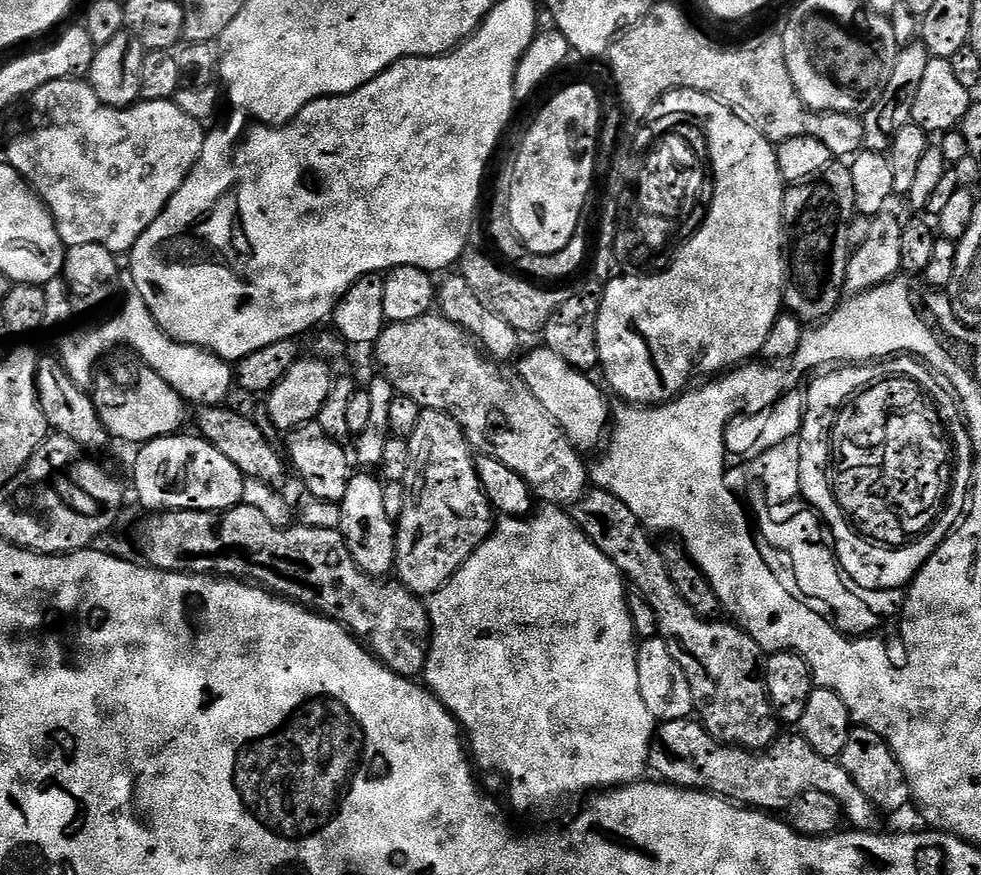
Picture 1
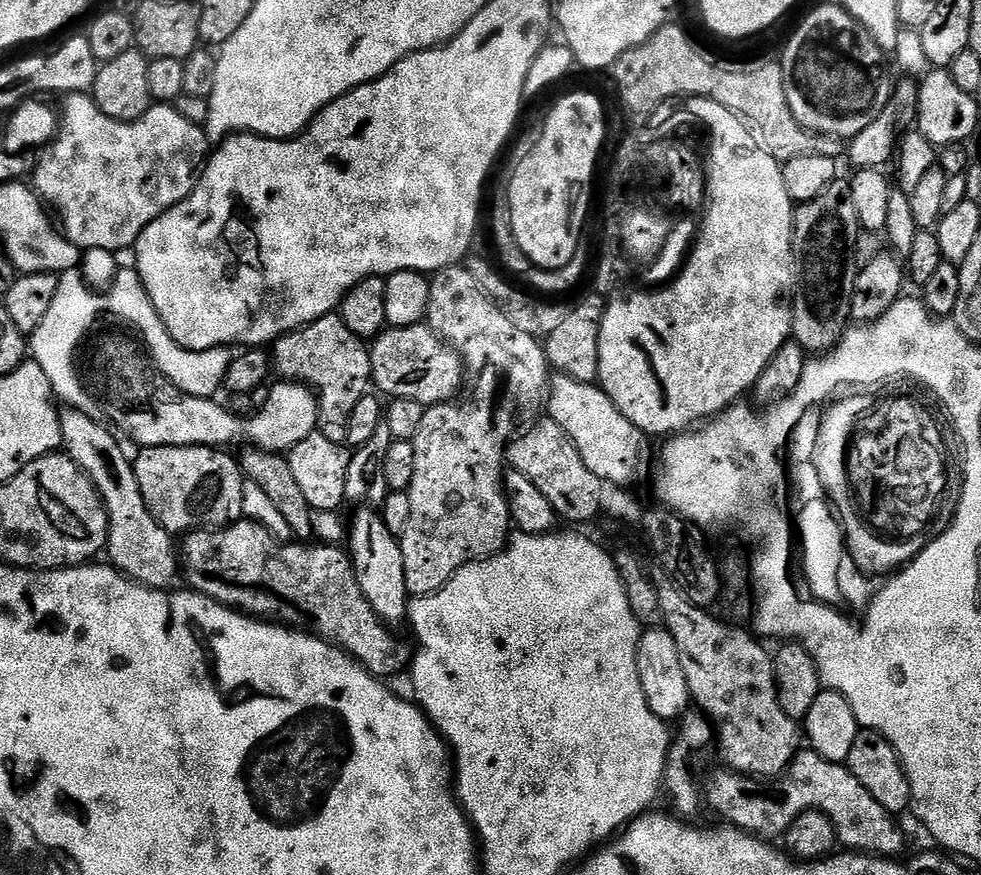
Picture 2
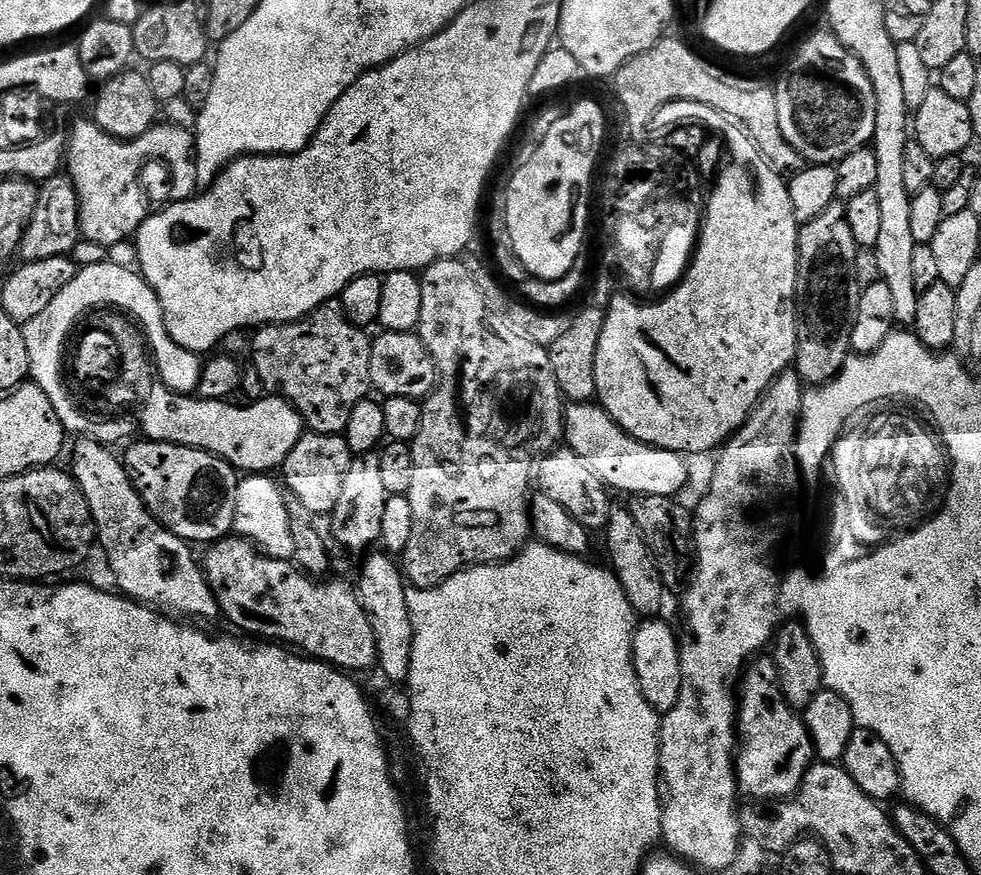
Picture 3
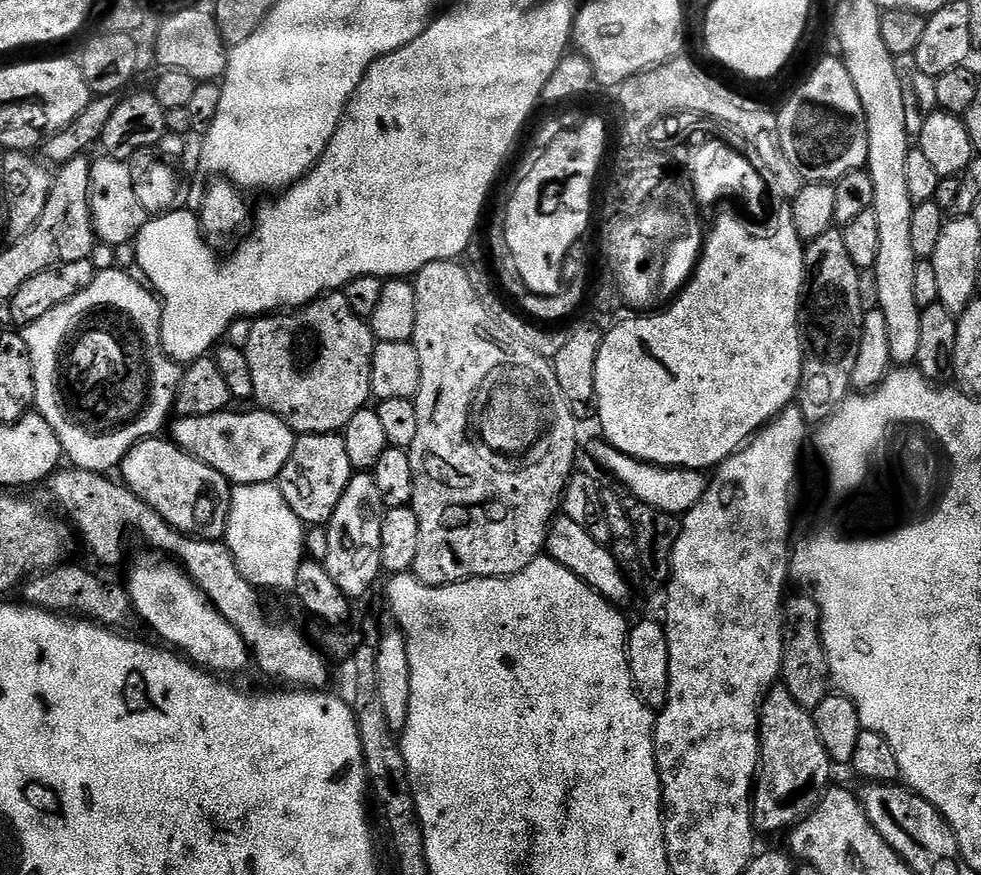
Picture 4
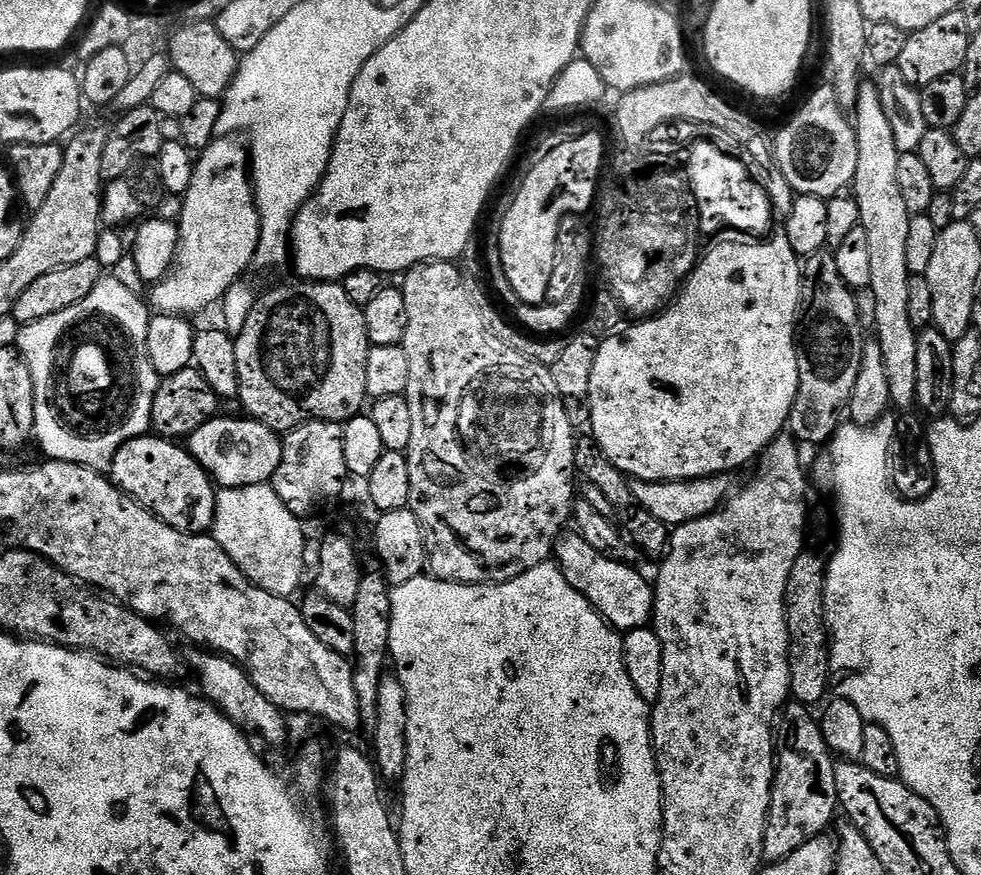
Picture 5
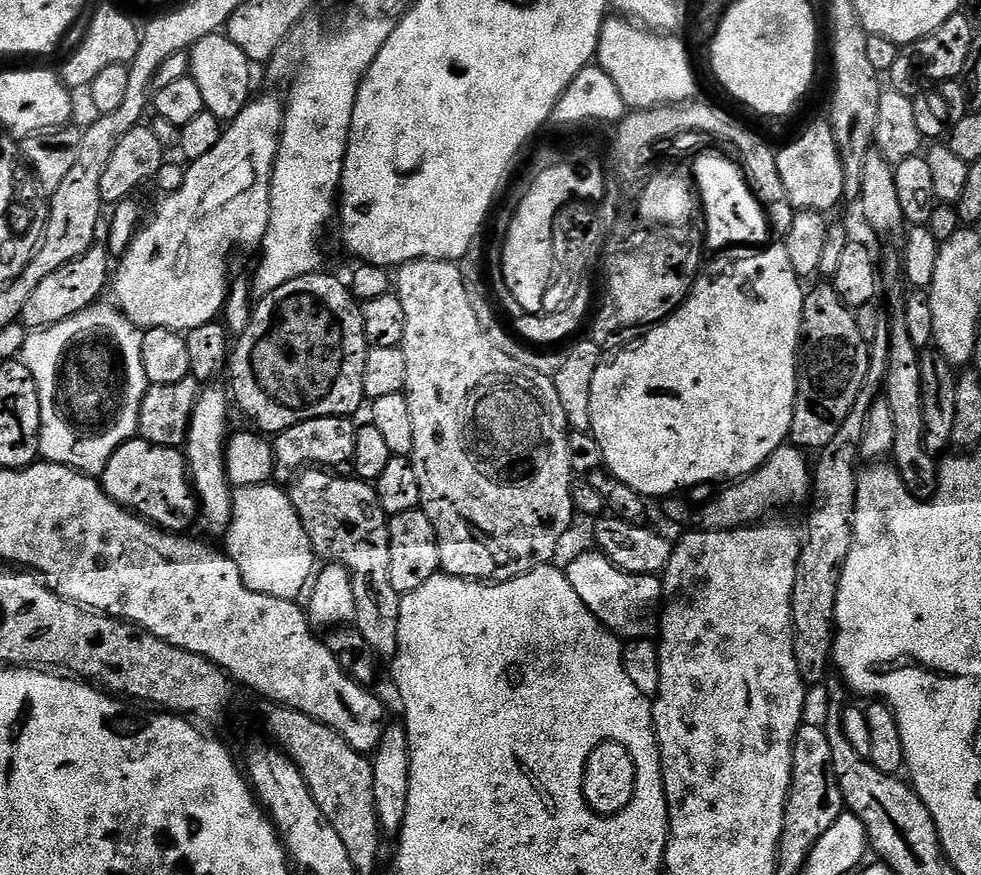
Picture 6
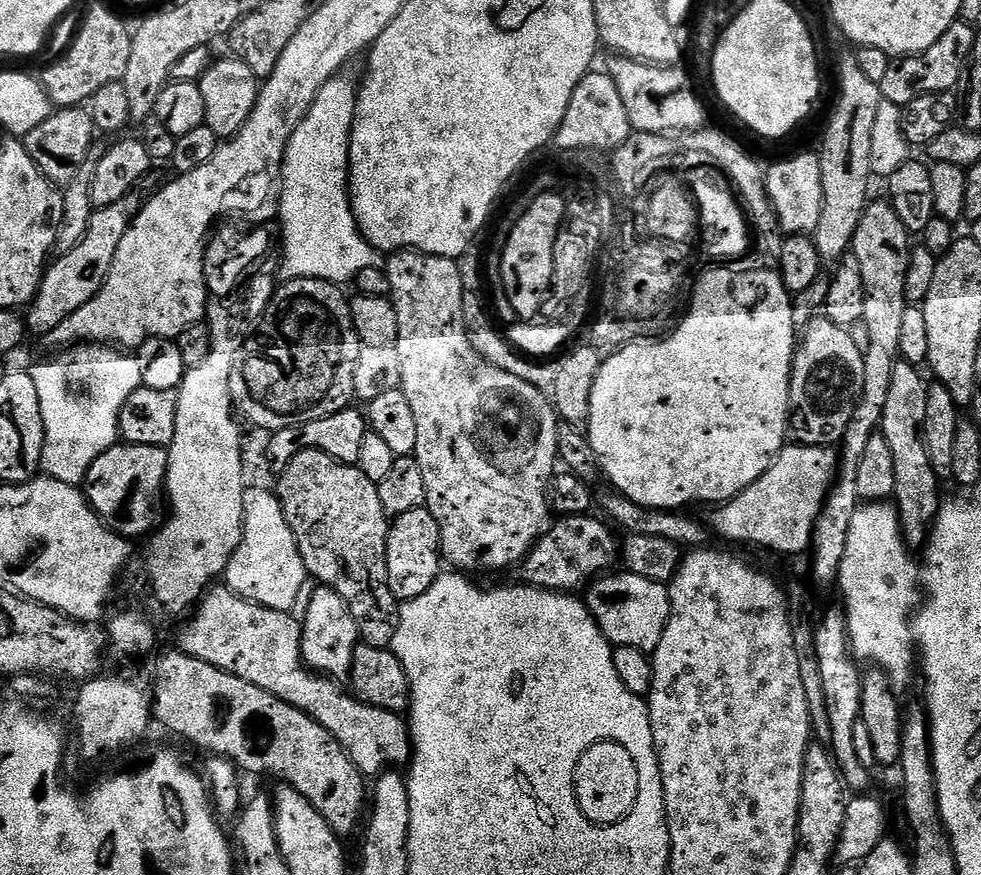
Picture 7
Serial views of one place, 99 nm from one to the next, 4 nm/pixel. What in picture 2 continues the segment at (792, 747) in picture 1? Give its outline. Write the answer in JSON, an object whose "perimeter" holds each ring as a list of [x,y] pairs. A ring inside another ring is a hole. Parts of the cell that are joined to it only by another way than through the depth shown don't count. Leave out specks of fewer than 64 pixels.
{"perimeter":[[[801,750],[797,752],[788,769],[780,773],[775,778],[757,778],[754,776],[743,776],[741,772],[731,770],[719,770],[705,783],[702,788],[702,796],[708,804],[721,816],[721,821],[727,822],[731,827],[739,828],[742,832],[747,832],[750,836],[761,838],[783,837],[784,831],[798,818],[798,814],[803,812],[820,812],[836,829],[837,841],[845,849],[853,852],[863,852],[870,856],[883,856],[885,858],[896,858],[901,855],[904,848],[904,836],[900,833],[900,828],[895,824],[893,813],[887,812],[874,798],[870,798],[870,790],[854,778],[854,774],[844,764],[835,764],[822,754],[811,750]]]}

